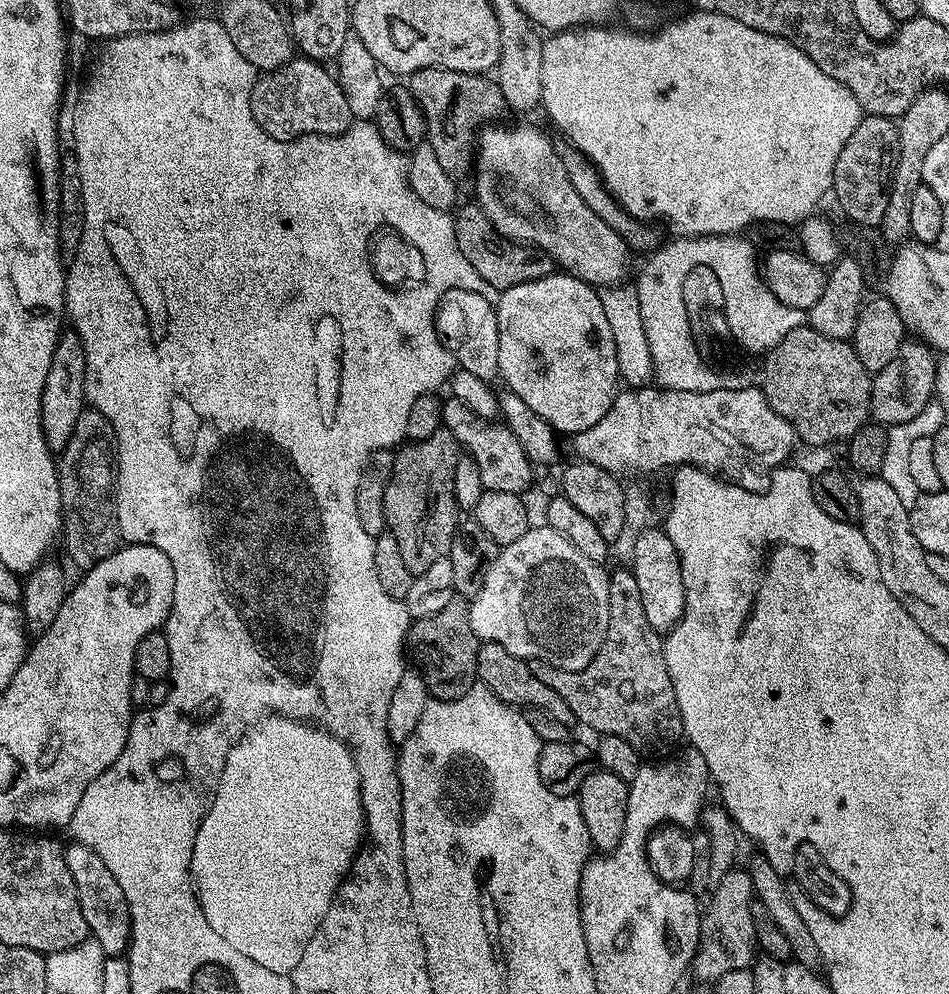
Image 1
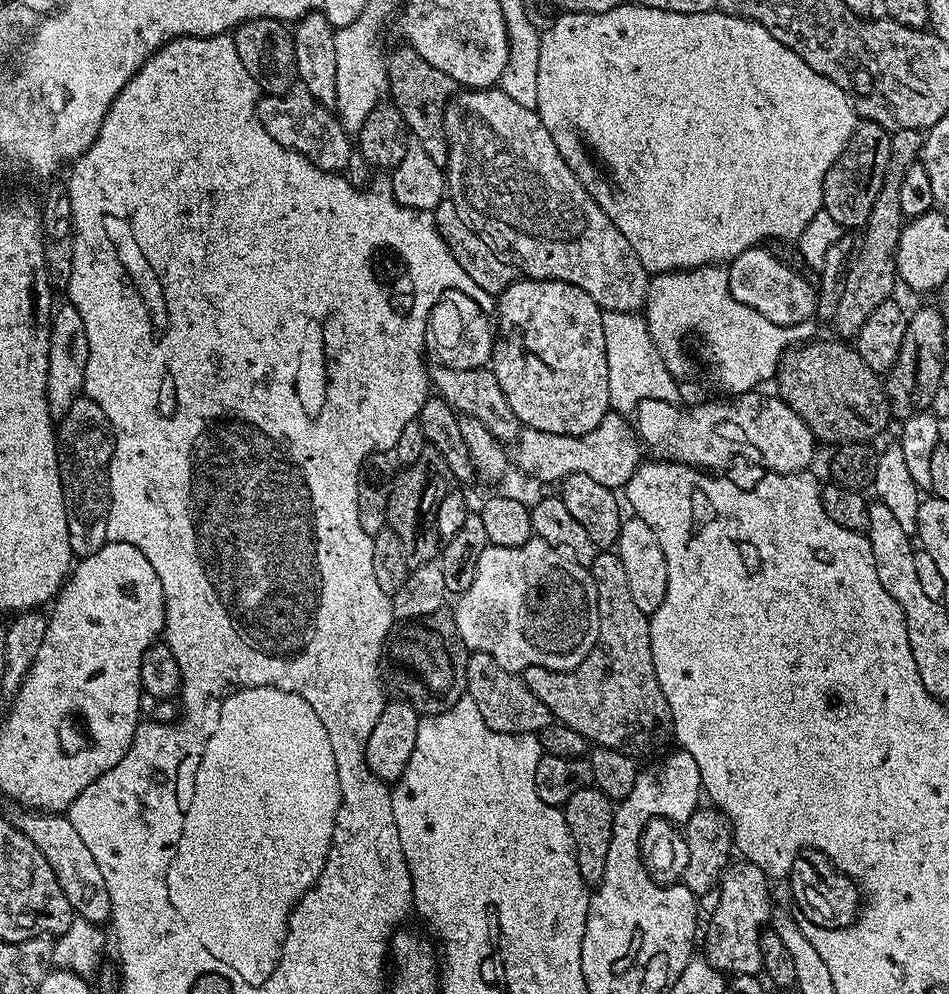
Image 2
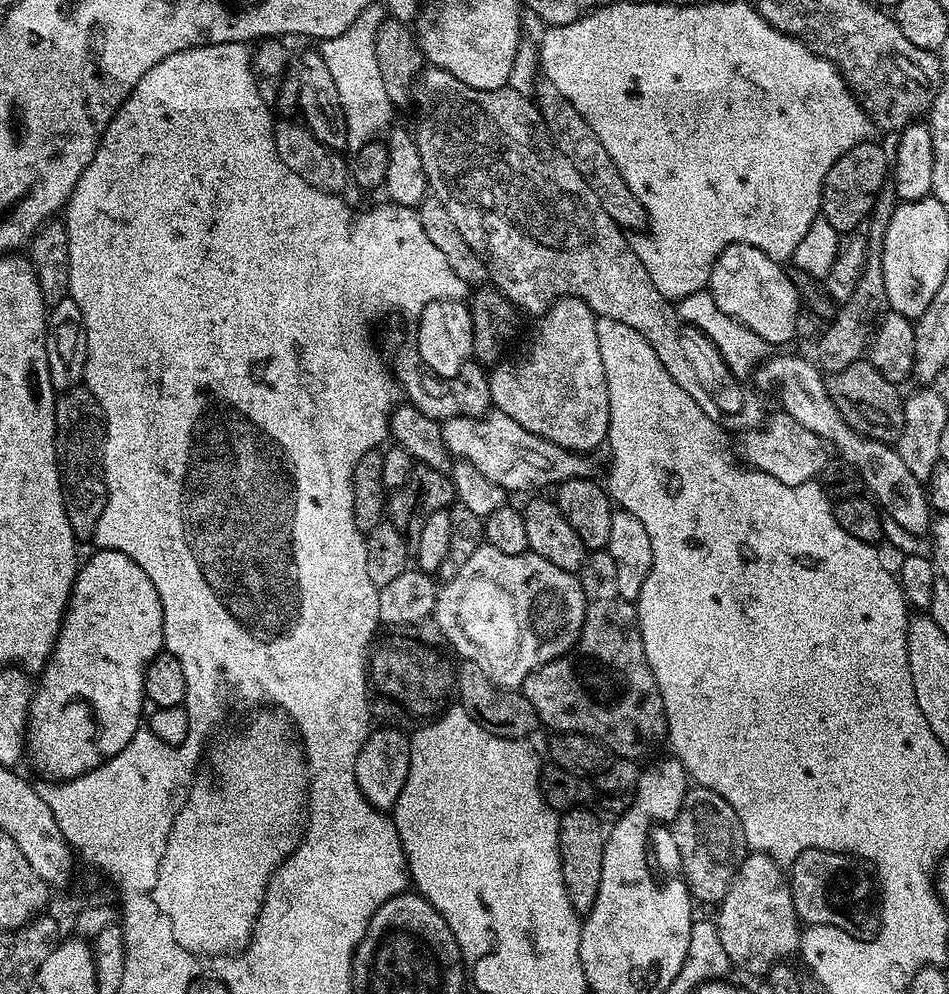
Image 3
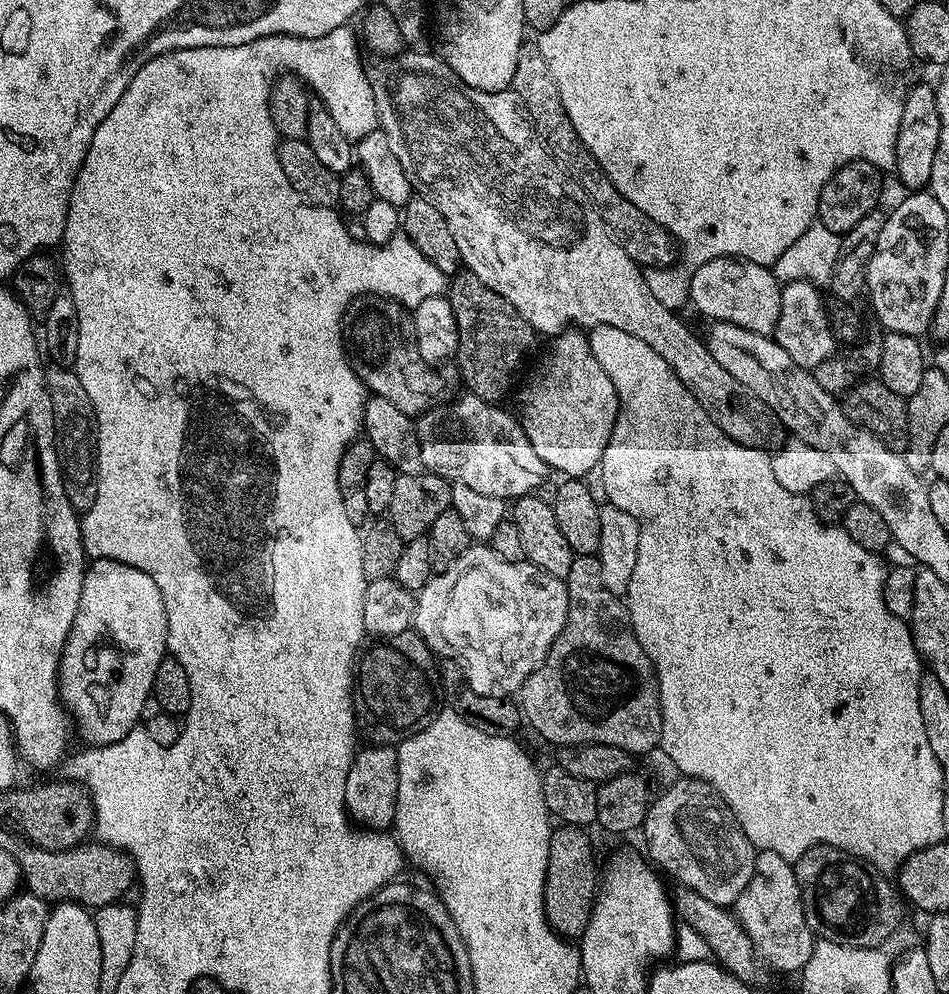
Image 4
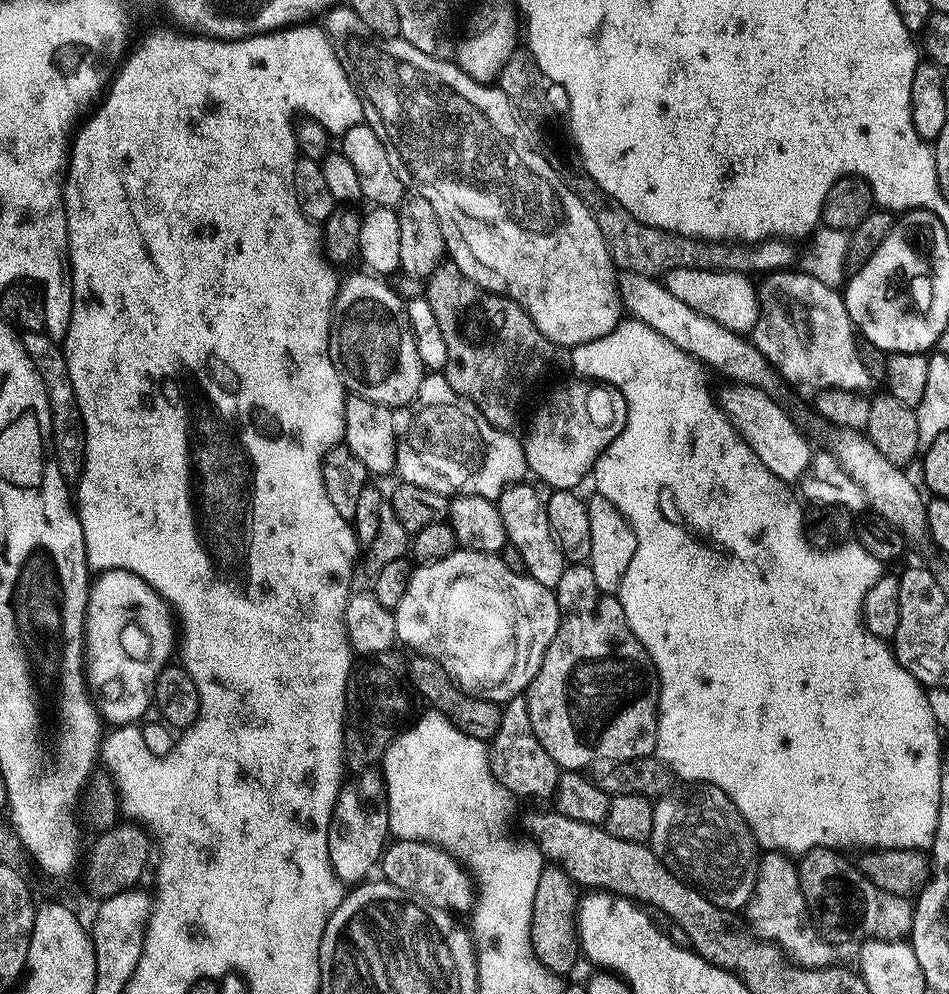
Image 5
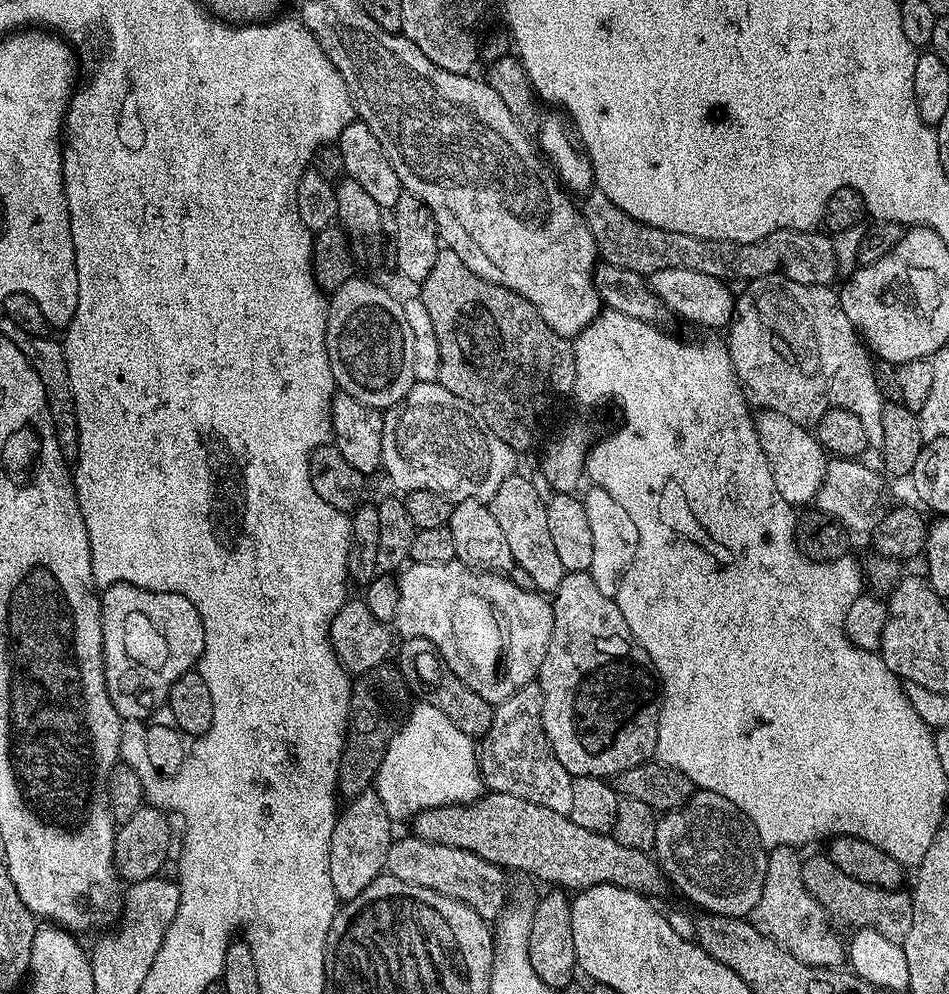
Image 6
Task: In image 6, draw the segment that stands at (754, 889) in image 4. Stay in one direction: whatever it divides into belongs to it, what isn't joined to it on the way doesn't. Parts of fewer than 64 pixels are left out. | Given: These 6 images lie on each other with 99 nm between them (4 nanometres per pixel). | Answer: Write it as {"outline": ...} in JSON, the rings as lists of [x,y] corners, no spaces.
{"outline":[[[780,844],[769,851],[762,898],[758,898],[758,906],[754,906],[750,913],[750,923],[810,966],[843,969],[846,964],[845,941],[840,941],[841,933],[828,919],[827,910],[808,892],[802,878],[804,860],[796,852],[799,851],[790,844]]]}

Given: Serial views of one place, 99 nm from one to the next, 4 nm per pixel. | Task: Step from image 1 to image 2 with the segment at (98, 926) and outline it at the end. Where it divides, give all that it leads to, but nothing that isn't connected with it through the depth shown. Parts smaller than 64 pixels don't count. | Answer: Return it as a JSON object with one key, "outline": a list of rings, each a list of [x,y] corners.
{"outline":[[[31,810],[17,811],[17,816],[11,817],[15,828],[22,830],[38,850],[50,862],[50,870],[54,870],[54,878],[58,878],[58,886],[62,886],[62,894],[70,898],[70,906],[77,917],[89,920],[97,925],[107,925],[112,919],[110,906],[110,890],[106,890],[106,881],[102,878],[102,870],[98,862],[94,862],[94,854],[82,842],[78,830],[69,822],[67,815],[58,812],[39,813]]]}

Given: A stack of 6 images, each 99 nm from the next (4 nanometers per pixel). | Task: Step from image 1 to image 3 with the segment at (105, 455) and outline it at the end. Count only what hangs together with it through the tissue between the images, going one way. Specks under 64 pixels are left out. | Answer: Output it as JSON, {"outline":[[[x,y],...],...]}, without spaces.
{"outline":[[[87,386],[67,388],[56,401],[56,462],[60,466],[60,488],[64,491],[66,518],[70,518],[77,541],[95,537],[98,518],[106,506],[108,484],[104,480],[104,412]]]}

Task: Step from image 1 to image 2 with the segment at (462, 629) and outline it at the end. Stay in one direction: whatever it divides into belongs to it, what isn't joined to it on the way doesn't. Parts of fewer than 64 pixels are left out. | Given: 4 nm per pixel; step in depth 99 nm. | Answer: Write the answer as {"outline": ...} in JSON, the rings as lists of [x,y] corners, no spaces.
{"outline":[[[451,615],[421,616],[418,620],[397,623],[389,632],[382,657],[382,676],[397,697],[412,704],[424,716],[442,714],[467,693],[466,662],[469,649],[464,647]]]}

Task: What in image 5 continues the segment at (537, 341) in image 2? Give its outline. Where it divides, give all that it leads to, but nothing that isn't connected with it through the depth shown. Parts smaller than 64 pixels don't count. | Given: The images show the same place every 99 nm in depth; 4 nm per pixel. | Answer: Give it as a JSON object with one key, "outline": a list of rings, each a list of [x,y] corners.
{"outline":[[[580,378],[577,384],[569,388],[560,388],[548,396],[548,401],[532,416],[532,433],[523,437],[524,457],[528,463],[531,475],[537,480],[546,482],[553,490],[576,490],[584,479],[589,479],[590,473],[596,467],[596,460],[622,434],[628,417],[628,403],[623,394],[603,382],[589,382]]]}

